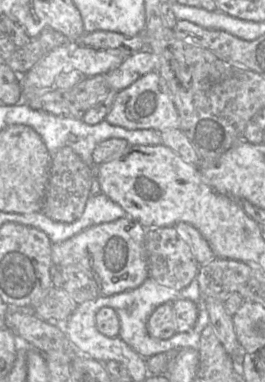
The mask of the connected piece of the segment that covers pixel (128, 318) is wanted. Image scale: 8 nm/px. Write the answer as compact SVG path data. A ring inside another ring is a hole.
M147 278L139 287L117 293L111 296L99 295L96 299L83 302L79 304L71 316L67 319L65 326L65 334L71 343L74 338L79 336L79 322L80 325L85 325L85 328L97 329L95 325L95 316L99 309L109 306L117 313L120 321L119 337L135 352L145 359L162 353L162 352L176 352L181 348L189 347L195 350L199 349L200 337L203 329L210 323L208 311L205 307L204 300L201 298L199 283L196 278L185 288L176 290L158 284L152 278ZM179 299L190 299L198 306L198 319L195 326L184 333L175 333L171 338L160 340L151 337L146 328L147 320L153 311L160 305L165 303L173 303Z

